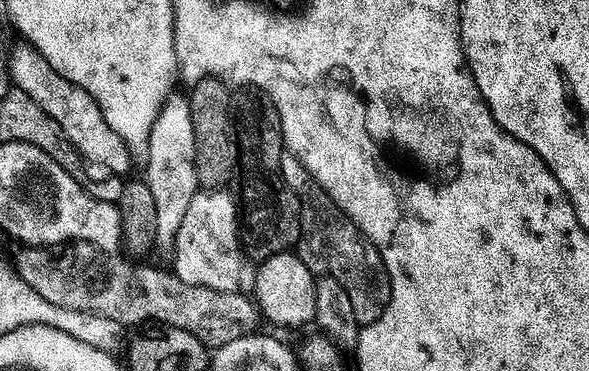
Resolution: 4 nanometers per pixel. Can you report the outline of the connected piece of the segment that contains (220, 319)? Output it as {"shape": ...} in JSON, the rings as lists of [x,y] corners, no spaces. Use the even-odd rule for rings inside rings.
{"shape":[[[70,242],[57,250],[51,250],[49,247],[26,246],[21,251],[19,260],[16,260],[16,267],[24,280],[42,298],[52,302],[54,306],[64,306],[68,309],[112,318],[112,322],[120,322],[123,326],[130,326],[130,324],[142,326],[147,322],[176,326],[180,330],[188,330],[188,334],[200,338],[200,342],[206,345],[207,349],[213,350],[241,336],[251,335],[255,331],[254,323],[260,320],[259,310],[249,295],[192,286],[188,282],[180,282],[180,278],[168,270],[161,272],[158,268],[133,268],[129,264],[131,261],[125,255],[105,252],[94,244]]]}

